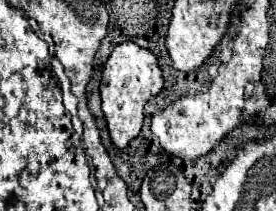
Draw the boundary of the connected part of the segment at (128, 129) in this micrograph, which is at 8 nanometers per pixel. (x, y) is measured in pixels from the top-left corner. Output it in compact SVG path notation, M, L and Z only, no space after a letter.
M125 41L117 45L111 53L111 57L105 63L103 79L101 79L101 99L103 99L103 113L107 119L109 135L115 147L123 149L131 139L135 139L141 133L143 125L143 107L145 103L155 97L163 89L163 77L157 63L157 57L139 47L133 41Z

